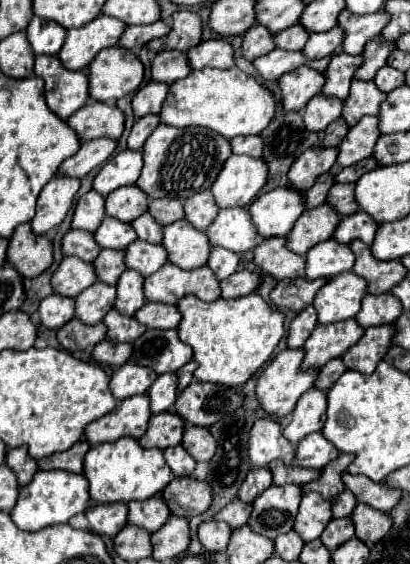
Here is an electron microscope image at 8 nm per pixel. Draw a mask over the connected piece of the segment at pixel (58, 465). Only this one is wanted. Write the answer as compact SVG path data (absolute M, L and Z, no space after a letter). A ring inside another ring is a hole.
M80 441L78 445L62 451L62 453L54 453L48 457L48 467L50 469L64 469L70 473L82 473L84 469L84 455L90 449L90 445L86 441Z

